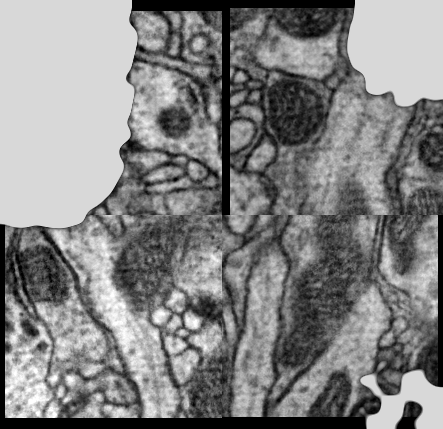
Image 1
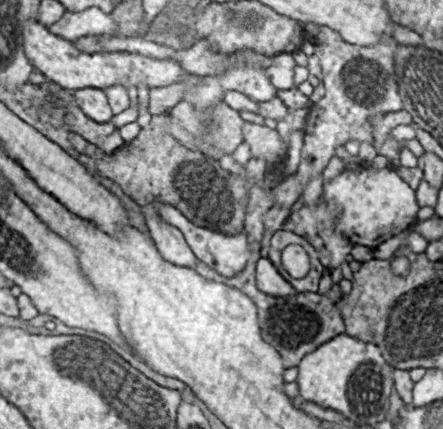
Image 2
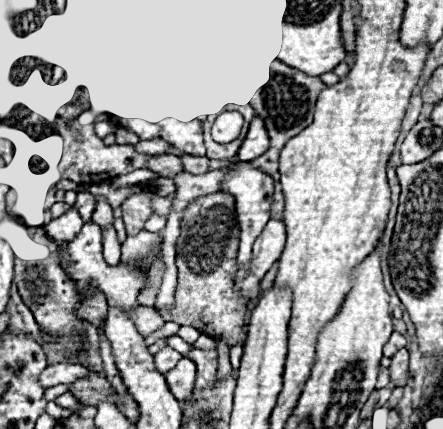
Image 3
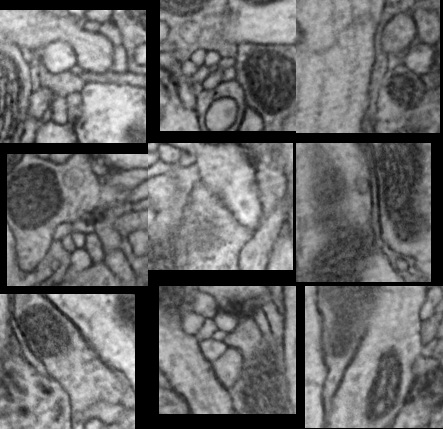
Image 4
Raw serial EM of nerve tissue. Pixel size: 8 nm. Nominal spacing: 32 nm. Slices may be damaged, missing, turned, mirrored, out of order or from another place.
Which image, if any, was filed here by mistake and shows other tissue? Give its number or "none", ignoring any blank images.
none

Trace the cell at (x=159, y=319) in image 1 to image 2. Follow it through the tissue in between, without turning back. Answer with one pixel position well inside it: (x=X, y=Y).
(x=161, y=98)

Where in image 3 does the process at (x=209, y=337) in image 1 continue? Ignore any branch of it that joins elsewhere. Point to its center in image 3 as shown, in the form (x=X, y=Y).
(x=206, y=361)

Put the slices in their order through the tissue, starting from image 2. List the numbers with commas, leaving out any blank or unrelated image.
2, 3, 4, 1

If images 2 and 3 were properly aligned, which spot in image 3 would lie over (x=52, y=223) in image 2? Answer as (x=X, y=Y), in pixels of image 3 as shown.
(x=306, y=360)

